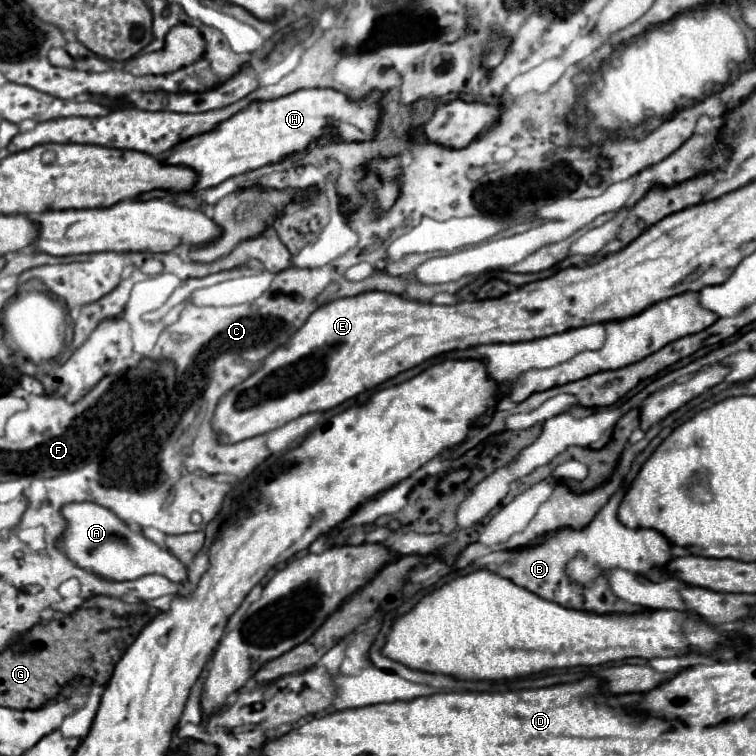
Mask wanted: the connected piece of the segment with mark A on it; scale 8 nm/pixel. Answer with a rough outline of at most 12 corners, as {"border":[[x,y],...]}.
{"border":[[93,502],[67,504],[59,546],[119,582],[187,582],[171,552]]}

